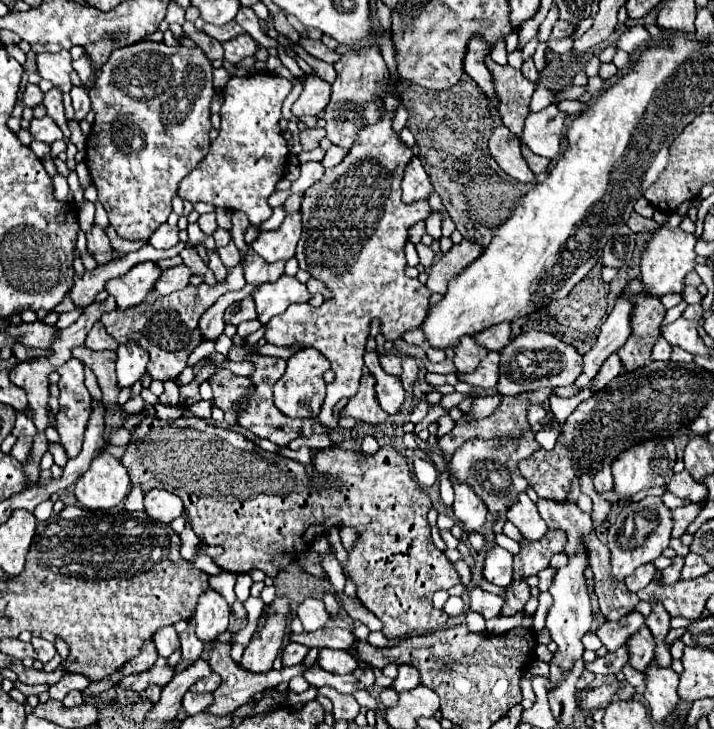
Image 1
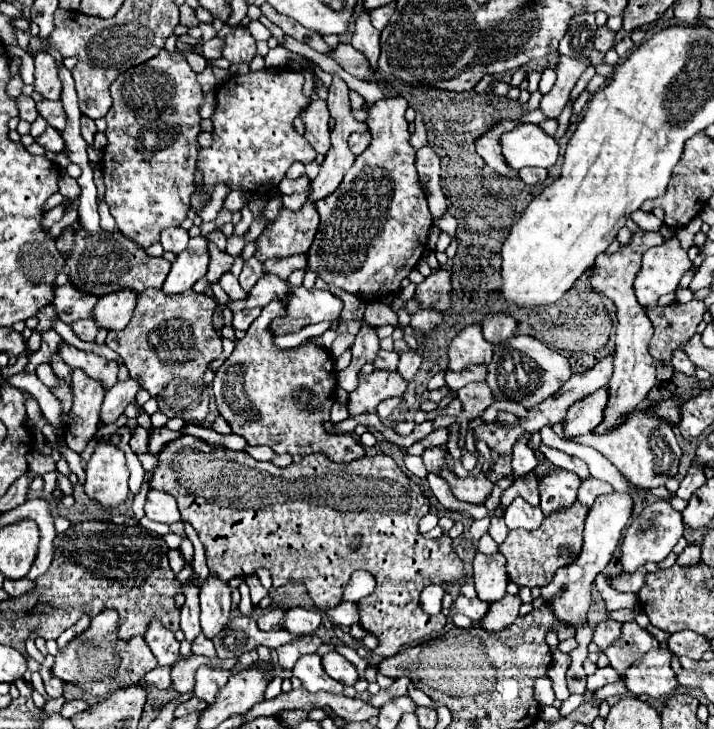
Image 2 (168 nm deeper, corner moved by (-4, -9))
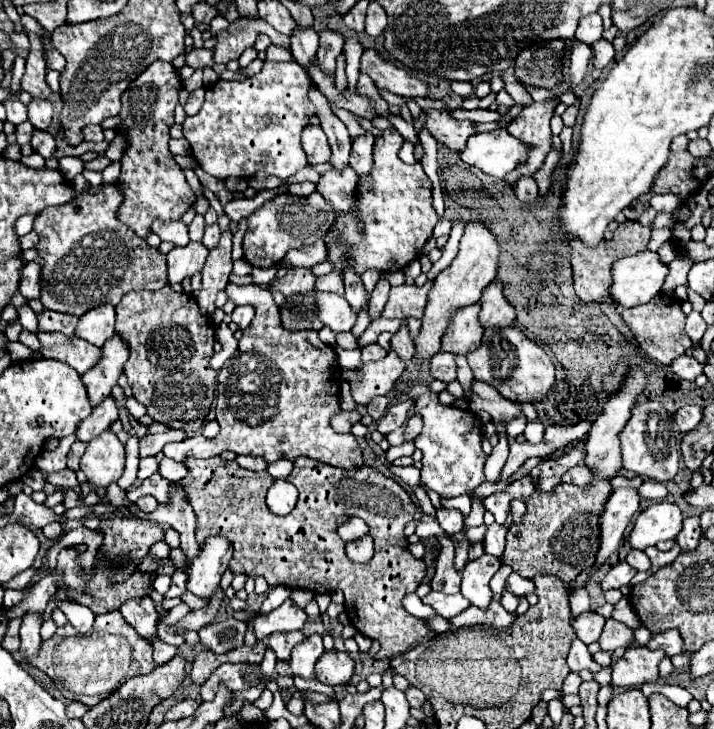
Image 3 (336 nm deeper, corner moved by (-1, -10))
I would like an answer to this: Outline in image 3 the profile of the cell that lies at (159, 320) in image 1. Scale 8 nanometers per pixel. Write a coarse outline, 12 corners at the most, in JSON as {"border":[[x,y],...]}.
{"border":[[128,292],[116,334],[134,398],[198,432],[216,372],[192,294]]}

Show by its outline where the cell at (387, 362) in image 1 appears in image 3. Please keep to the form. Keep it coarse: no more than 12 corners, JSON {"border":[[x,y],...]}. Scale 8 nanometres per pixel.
{"border":[[380,344],[362,348],[362,362],[382,360],[388,352]]}

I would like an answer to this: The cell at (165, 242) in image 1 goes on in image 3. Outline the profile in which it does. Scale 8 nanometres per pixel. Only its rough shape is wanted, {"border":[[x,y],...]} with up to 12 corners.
{"border":[[180,220],[174,224],[154,222],[152,230],[160,240],[174,246],[190,242],[188,228]]}

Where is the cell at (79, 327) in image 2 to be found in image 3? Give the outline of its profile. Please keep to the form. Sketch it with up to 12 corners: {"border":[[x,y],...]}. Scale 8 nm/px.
{"border":[[44,310],[42,332],[74,336],[78,318]]}

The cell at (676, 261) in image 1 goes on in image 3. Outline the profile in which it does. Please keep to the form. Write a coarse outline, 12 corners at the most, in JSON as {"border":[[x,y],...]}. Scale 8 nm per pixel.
{"border":[[646,250],[614,264],[610,294],[624,308],[662,290],[668,264]]}

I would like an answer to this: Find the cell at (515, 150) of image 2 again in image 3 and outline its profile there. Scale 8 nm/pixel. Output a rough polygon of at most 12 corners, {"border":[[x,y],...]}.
{"border":[[506,130],[470,136],[460,156],[506,178],[534,146]]}

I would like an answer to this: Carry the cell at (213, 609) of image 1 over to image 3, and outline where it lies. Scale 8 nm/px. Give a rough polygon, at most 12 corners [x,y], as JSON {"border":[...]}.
{"border":[[210,538],[194,558],[188,590],[210,602],[232,558],[226,538]]}

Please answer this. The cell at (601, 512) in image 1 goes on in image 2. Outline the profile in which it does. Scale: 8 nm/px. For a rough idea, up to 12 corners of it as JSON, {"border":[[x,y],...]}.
{"border":[[629,493],[595,499],[585,543],[541,597],[573,627],[587,619],[591,585],[631,517]]}

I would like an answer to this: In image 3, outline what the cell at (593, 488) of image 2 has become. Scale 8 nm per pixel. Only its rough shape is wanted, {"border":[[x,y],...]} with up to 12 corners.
{"border":[[586,466],[566,472],[564,482],[582,490],[592,486],[592,472]]}

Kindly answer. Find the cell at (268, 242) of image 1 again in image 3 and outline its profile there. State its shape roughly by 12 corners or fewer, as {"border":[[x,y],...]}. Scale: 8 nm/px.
{"border":[[316,192],[280,194],[248,216],[258,268],[320,240],[334,210]]}

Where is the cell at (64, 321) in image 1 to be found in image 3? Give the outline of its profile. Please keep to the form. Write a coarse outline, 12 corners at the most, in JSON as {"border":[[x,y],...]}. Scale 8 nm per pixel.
{"border":[[30,306],[18,308],[20,324],[38,334],[38,316]]}

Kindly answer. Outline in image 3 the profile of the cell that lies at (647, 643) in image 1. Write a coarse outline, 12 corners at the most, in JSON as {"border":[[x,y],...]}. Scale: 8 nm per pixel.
{"border":[[608,620],[598,640],[604,652],[630,648],[634,630]]}

